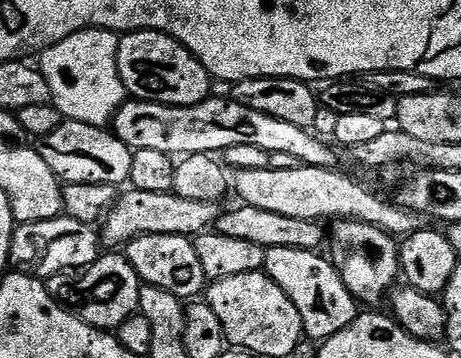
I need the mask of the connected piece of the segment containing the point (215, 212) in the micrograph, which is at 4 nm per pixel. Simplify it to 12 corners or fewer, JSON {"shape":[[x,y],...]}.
{"shape":[[124,192],[101,222],[108,246],[196,238],[220,206],[176,193]]}

